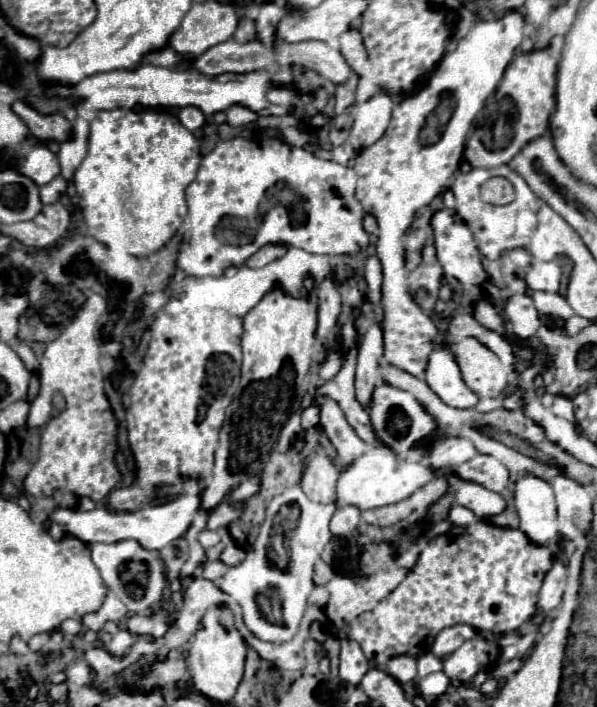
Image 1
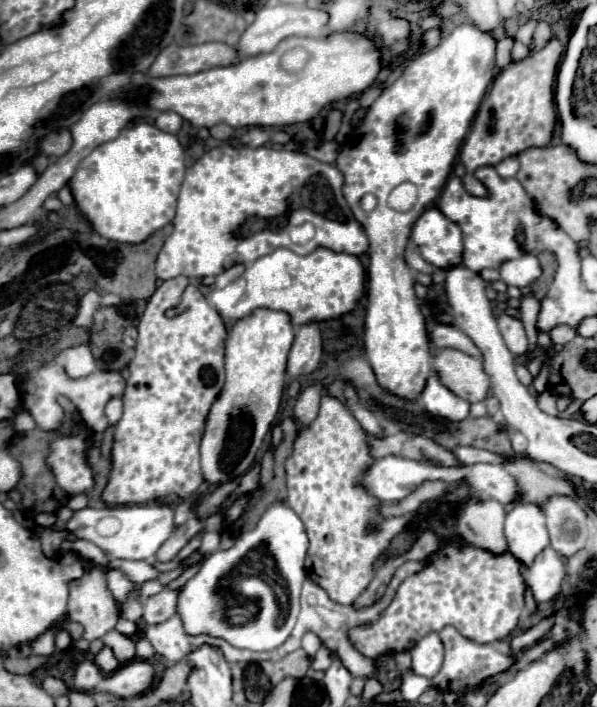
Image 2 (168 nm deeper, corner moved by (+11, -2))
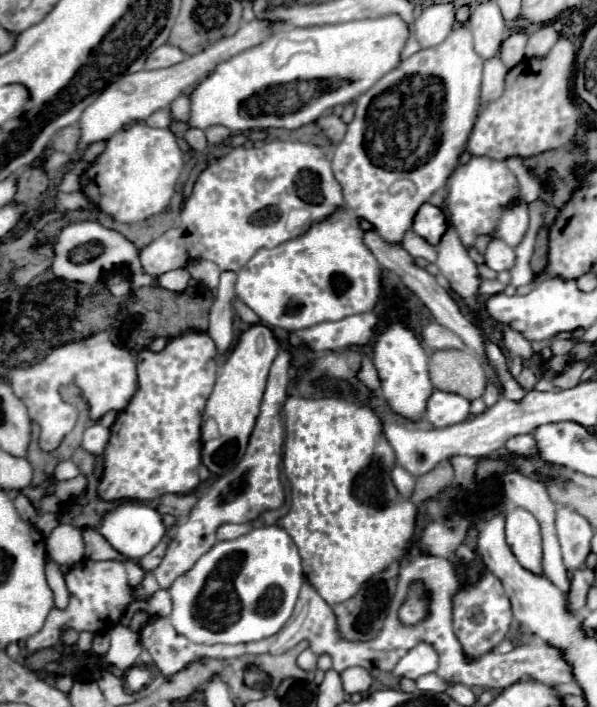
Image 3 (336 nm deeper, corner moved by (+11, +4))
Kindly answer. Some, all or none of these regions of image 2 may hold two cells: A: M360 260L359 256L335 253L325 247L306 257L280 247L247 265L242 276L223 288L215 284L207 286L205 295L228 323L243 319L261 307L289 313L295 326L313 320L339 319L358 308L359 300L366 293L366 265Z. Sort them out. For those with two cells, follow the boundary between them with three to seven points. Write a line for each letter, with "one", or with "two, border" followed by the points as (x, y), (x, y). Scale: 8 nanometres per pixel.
A: one

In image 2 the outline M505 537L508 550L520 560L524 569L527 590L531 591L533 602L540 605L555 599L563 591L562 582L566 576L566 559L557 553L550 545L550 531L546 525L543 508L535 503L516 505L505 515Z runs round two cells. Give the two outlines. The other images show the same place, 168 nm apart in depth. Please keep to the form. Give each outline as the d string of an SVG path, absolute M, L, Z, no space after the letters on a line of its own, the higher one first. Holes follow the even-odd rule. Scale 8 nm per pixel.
M539 504L516 505L505 515L504 529L508 550L520 560L522 569L530 567L537 555L550 545L550 531Z
M546 547L532 565L524 569L527 590L531 591L533 602L537 605L552 601L563 591L562 582L567 574L565 563L563 556L552 547Z

